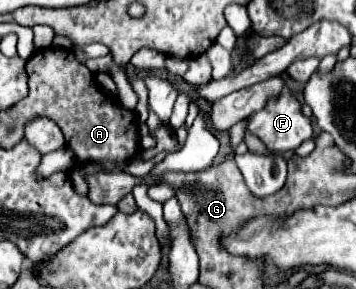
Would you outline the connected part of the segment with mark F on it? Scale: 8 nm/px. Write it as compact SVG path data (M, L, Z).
M283 88L277 100L269 100L263 110L249 116L247 130L257 134L273 152L295 150L303 140L313 138L311 120L303 116L301 104L289 88Z

